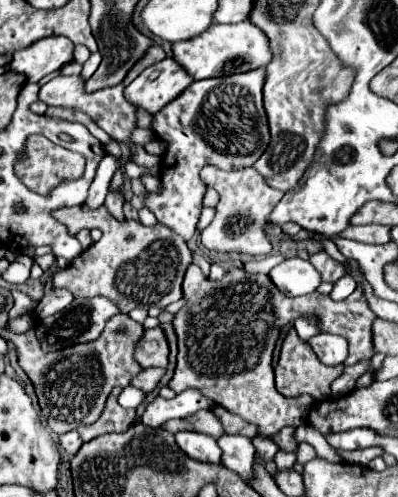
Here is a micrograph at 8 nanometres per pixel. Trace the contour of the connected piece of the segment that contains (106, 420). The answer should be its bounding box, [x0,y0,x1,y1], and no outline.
[78,389,136,441]

